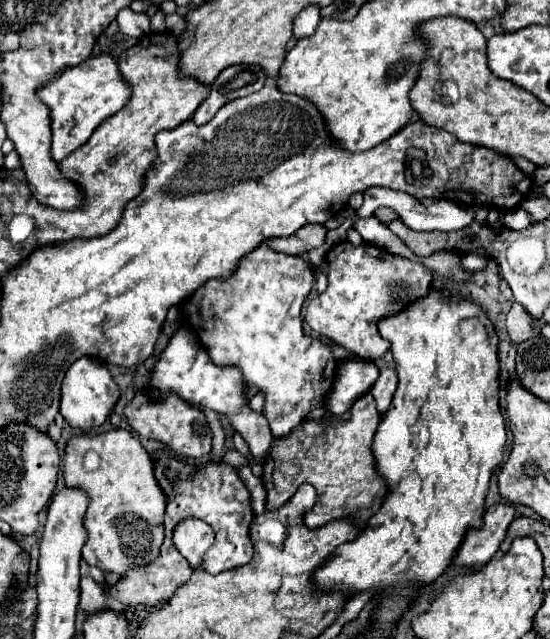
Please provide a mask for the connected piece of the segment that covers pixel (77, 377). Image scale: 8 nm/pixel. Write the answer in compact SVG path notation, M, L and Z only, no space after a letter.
M78 358L64 374L62 388L60 388L60 414L64 420L78 430L90 430L94 426L104 424L108 414L112 412L118 400L118 386L114 384L106 364L98 358Z

